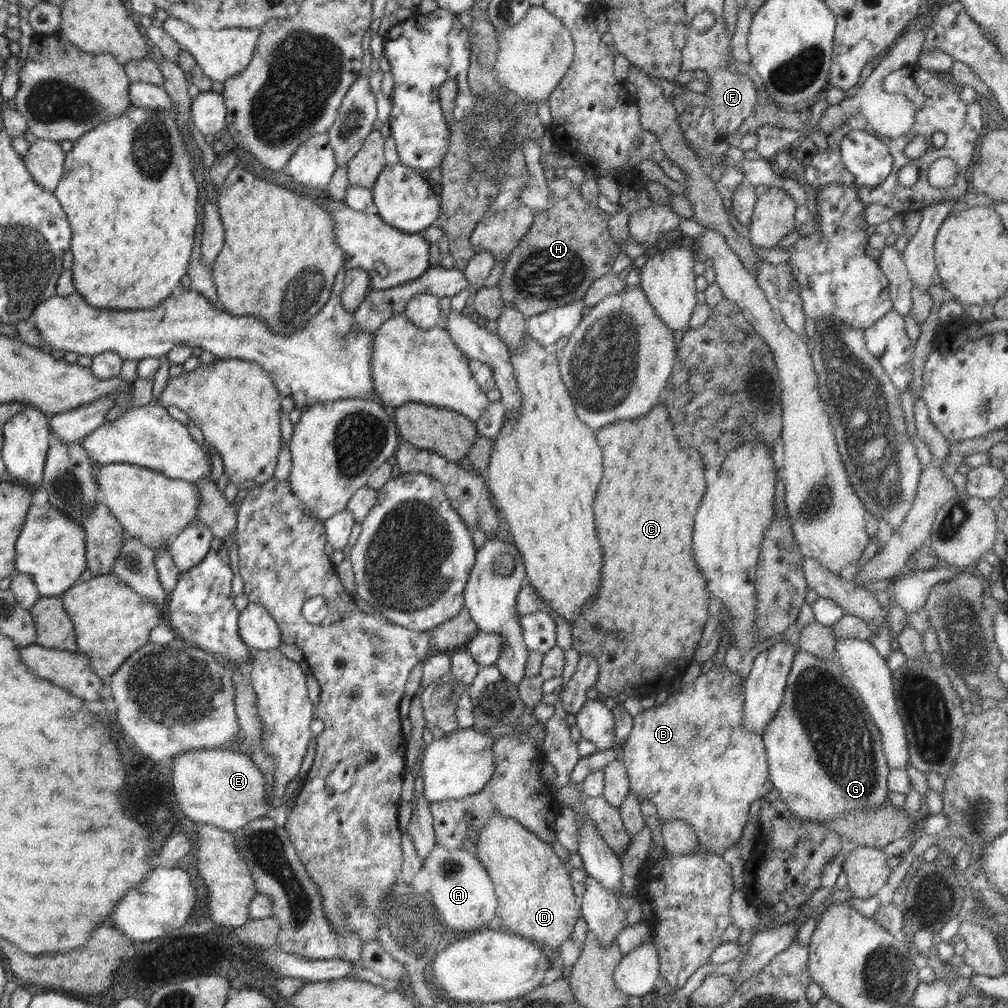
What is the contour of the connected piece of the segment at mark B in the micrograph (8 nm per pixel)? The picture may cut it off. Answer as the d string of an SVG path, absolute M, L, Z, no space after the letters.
M724 665L713 666L708 672L701 673L696 678L693 685L681 686L668 696L667 700L659 706L653 707L640 712L633 718L633 727L628 735L626 741L623 742L622 750L622 764L625 766L630 790L637 796L640 804L644 798L650 799L654 806L656 806L660 824L664 821L683 820L687 822L696 833L700 845L706 845L712 852L721 855L728 847L738 843L742 836L742 830L746 822L749 820L748 812L750 804L760 797L764 797L774 790L773 782L769 775L768 759L766 756L766 747L763 745L763 740L758 734L748 734L746 728L742 726L744 716L745 703L745 687L743 686L743 679L733 673Z

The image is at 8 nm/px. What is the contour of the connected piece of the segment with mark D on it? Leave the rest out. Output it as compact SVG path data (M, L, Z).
M500 815L492 817L477 834L476 854L493 882L498 897L498 916L502 918L500 923L526 940L550 946L552 950L560 952L564 942L571 939L577 920L579 917L582 918L581 901L576 901L573 883L570 881L570 868L562 863L552 850L550 843L538 838L516 819Z

